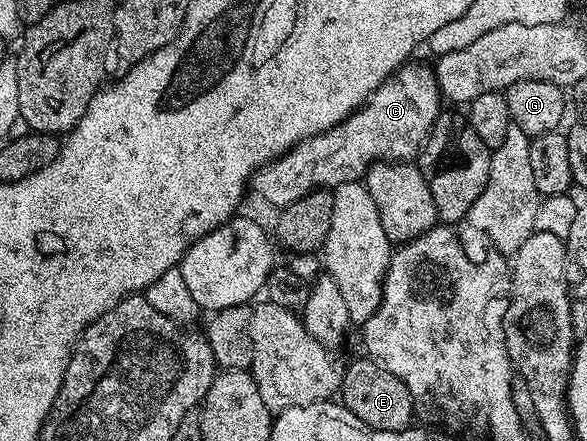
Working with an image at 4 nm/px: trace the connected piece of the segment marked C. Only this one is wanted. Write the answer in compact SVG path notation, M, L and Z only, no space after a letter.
M406 64L397 73L389 75L379 89L365 99L365 104L352 116L343 119L338 126L333 126L327 132L311 136L294 146L285 154L281 154L274 162L261 167L251 179L251 190L265 202L270 202L276 208L284 208L295 204L303 196L313 190L336 188L348 182L359 182L375 162L403 162L413 160L421 153L421 147L429 138L437 117L443 113L441 89L437 83L434 67L413 66Z

